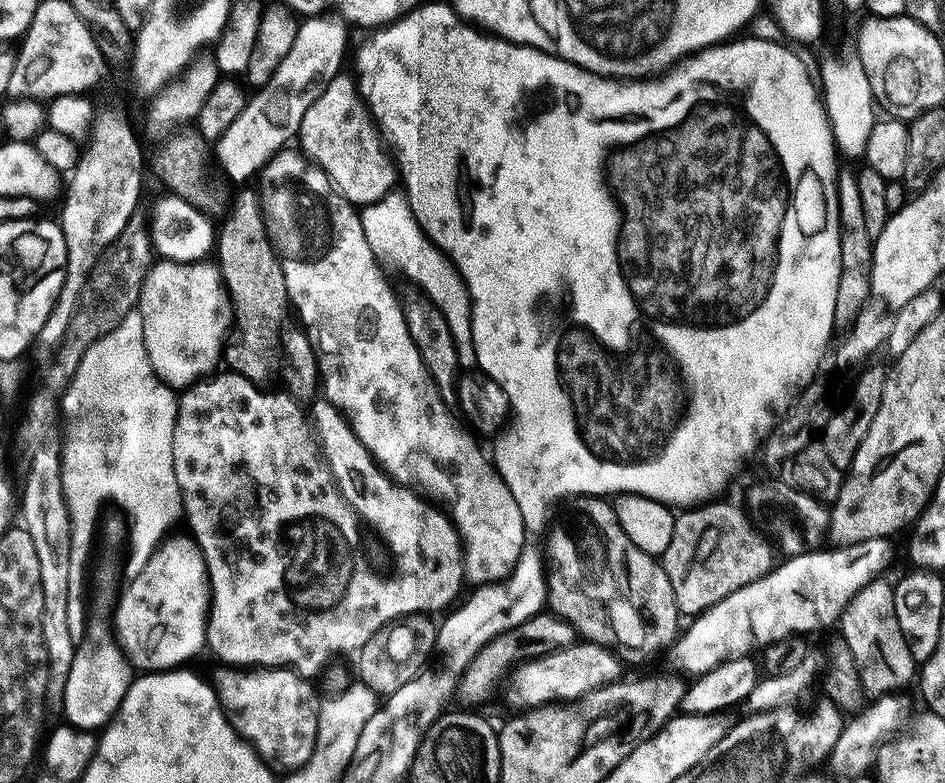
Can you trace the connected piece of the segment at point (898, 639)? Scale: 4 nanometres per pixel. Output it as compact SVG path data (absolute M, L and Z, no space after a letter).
M877 578L871 580L866 586L862 586L862 590L858 590L858 594L854 594L854 598L844 608L844 613L841 614L838 621L839 635L843 636L846 646L850 646L850 654L854 658L854 666L856 667L856 674L860 679L860 686L869 697L879 698L889 694L899 693L899 688L904 688L908 683L913 683L914 677L918 672L918 661L910 654L910 646L906 646L906 638L902 634L902 626L898 626L898 613L894 611L894 587L891 583L887 584L884 578Z

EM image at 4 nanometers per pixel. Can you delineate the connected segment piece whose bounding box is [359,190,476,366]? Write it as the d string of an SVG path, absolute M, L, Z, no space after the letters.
M393 190L387 192L378 202L363 205L359 209L365 236L380 255L393 260L396 267L406 272L421 288L423 295L430 301L431 307L444 315L448 323L447 335L452 337L456 351L460 354L460 362L464 366L476 364L476 351L472 345L472 299L468 288L456 265L443 250L429 236L424 233L422 226L414 218L410 210L410 202L403 191Z

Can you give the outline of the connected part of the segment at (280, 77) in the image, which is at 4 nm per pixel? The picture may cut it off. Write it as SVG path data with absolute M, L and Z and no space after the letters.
M326 16L307 17L296 29L294 45L279 63L267 83L261 89L261 96L252 97L226 133L217 140L214 154L229 180L242 182L258 171L277 151L285 147L288 138L299 133L306 110L314 99L341 71L342 58L346 50L347 25L338 18L328 20Z

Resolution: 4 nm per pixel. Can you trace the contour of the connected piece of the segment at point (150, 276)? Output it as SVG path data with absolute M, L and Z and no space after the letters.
M157 259L146 272L141 286L138 309L145 326L146 354L150 354L156 375L173 390L183 390L203 381L221 367L219 364L226 352L224 339L228 336L228 327L232 328L234 324L234 307L222 283L220 269L215 263L206 263L180 264L177 260Z

